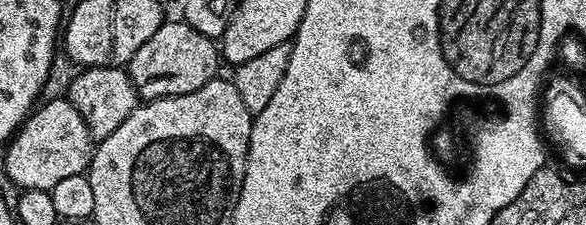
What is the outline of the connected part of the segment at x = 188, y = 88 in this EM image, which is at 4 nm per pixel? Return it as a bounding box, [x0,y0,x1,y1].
[127,19,219,101]

